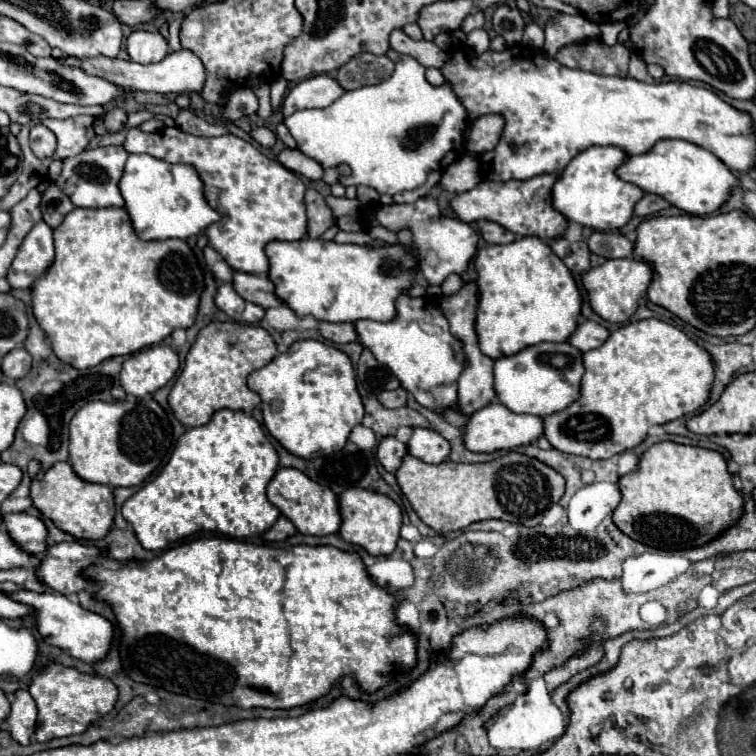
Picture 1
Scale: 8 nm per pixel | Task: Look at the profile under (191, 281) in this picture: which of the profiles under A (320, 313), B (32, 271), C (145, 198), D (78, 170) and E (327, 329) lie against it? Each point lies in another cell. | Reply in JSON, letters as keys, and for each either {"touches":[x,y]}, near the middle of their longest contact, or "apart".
{"A":"apart","B":{"touches":[51,261]},"C":{"touches":[146,240]},"D":{"touches":[99,207]},"E":"apart"}

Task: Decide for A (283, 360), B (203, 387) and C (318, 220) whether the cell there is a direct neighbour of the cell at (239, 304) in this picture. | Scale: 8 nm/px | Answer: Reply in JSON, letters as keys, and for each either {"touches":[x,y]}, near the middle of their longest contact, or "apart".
{"A":"apart","B":{"touches":[240,322]},"C":"apart"}

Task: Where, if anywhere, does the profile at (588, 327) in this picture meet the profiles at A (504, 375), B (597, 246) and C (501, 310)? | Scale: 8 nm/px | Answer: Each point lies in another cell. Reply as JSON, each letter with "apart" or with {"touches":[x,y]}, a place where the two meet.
{"A":{"touches":[575,347]},"B":"apart","C":{"touches":[573,331]}}

